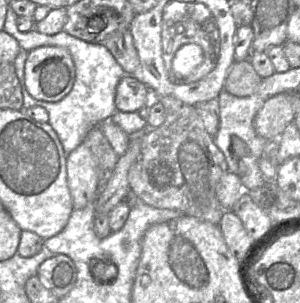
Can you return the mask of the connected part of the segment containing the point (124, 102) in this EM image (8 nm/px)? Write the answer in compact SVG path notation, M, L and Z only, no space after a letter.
M125 74L116 87L115 107L121 112L138 112L144 106L148 106L156 95L136 79L133 75Z

